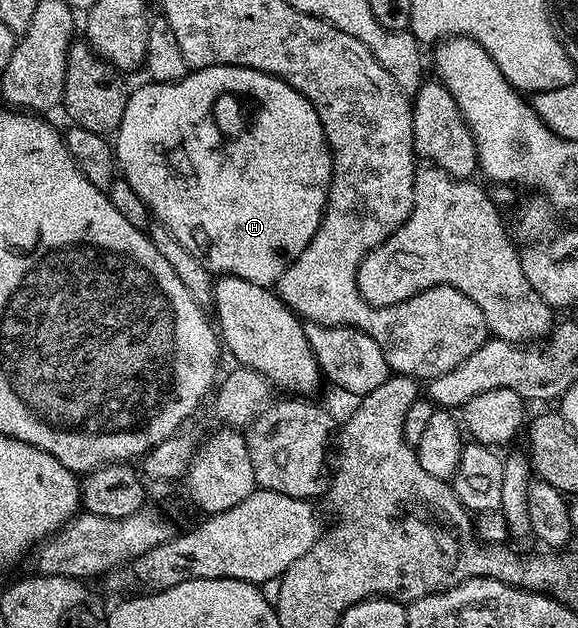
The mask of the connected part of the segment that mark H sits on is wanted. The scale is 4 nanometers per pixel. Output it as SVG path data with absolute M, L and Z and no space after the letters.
M238 65L193 69L178 81L150 80L148 84L141 85L129 93L123 119L115 134L115 156L120 176L127 183L131 183L135 195L143 199L152 220L165 227L211 274L247 279L247 283L266 287L276 286L277 280L287 271L289 264L299 259L299 255L303 255L307 243L311 243L315 231L319 231L319 223L325 213L327 190L333 178L333 152L325 142L323 123L315 107L283 79L258 69Z

